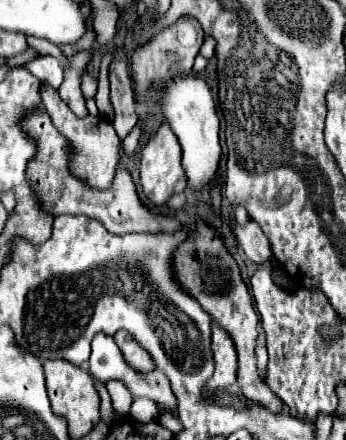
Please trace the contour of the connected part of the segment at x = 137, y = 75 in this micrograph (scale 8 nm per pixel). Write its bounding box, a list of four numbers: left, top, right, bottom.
[132,17,204,147]

